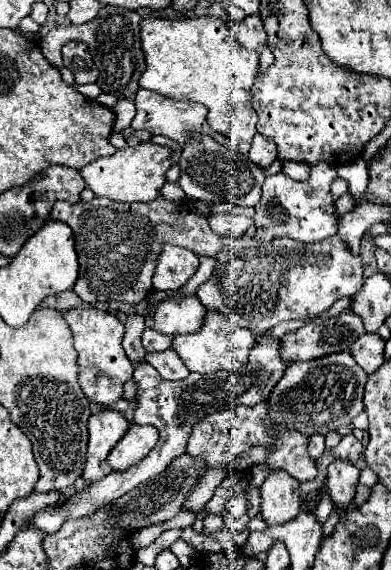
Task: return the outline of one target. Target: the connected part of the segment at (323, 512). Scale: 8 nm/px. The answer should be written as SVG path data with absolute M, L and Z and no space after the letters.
M323 487L323 489L321 489L321 501L319 501L317 511L315 511L317 521L319 521L319 523L325 523L325 521L327 521L327 517L329 517L329 513L331 513L331 509L333 509L333 501L329 499L327 487Z

